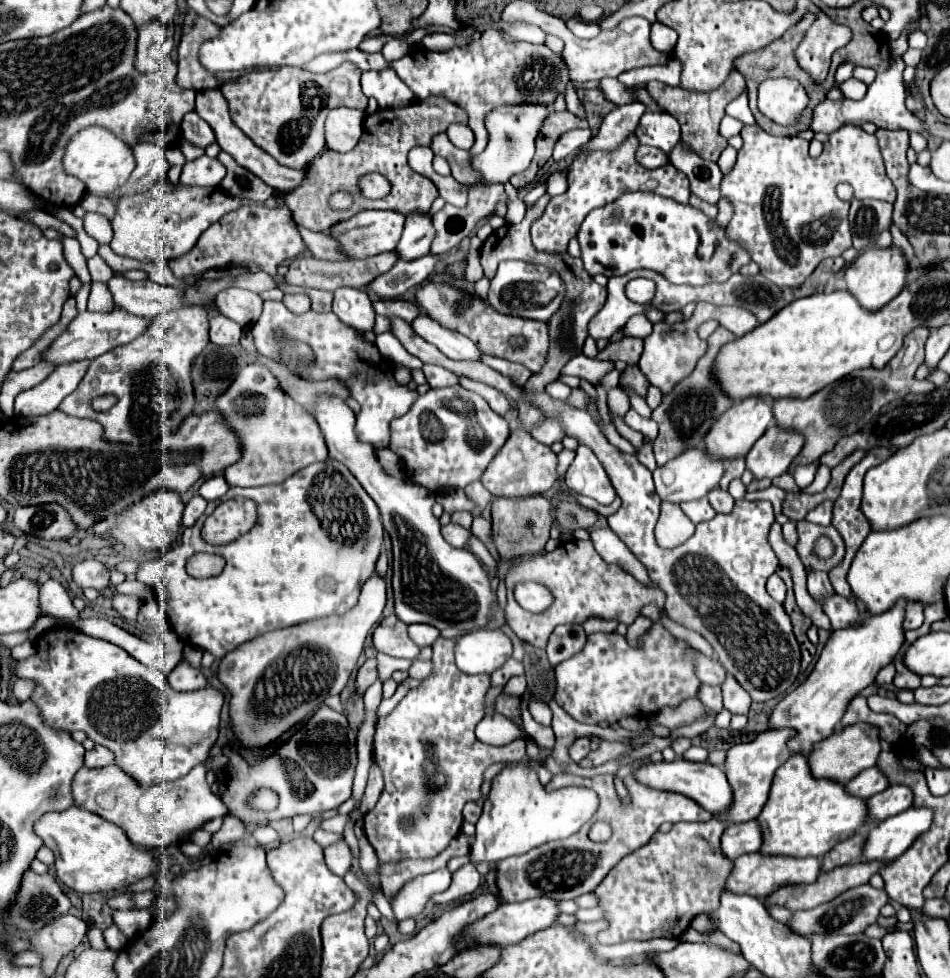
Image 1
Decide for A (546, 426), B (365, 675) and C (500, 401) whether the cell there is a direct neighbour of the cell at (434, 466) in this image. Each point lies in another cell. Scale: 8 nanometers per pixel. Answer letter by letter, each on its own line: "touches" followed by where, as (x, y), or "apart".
A: apart
B: apart
C: touches (483, 398)

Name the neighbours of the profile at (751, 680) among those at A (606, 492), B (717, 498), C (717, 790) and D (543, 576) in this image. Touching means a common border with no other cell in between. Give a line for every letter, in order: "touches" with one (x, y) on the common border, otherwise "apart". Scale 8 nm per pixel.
A: touches (602, 465)
B: touches (728, 512)
C: apart
D: touches (663, 592)

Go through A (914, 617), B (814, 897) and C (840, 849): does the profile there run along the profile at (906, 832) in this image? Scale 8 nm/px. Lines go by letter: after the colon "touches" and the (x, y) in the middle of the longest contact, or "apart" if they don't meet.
A: apart
B: touches (873, 861)
C: touches (863, 845)

